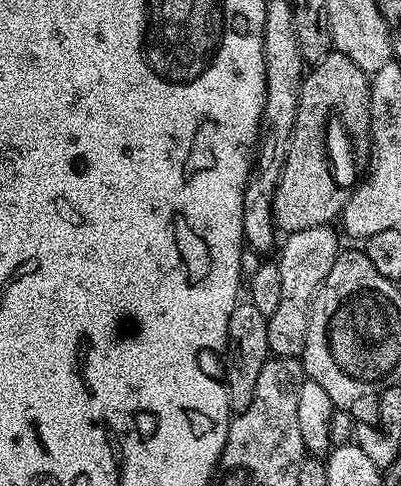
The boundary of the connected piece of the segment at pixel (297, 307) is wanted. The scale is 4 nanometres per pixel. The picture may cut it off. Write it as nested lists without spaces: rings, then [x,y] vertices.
[[[316,225],[312,229],[291,231],[283,238],[286,239],[283,243],[281,240],[280,250],[277,252],[279,255],[276,257],[280,271],[280,301],[277,302],[276,311],[266,320],[271,356],[280,359],[296,359],[301,356],[310,324],[310,307],[340,253],[339,232],[334,232],[334,229],[330,225]]]

